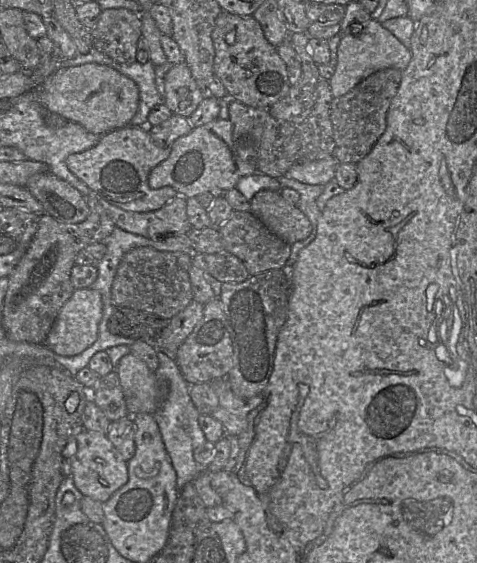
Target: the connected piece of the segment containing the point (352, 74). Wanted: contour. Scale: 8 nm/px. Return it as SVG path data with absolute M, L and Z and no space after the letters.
M376 19L363 23L359 34L347 34L340 39L337 50L337 64L332 77L328 80L332 96L340 97L351 90L362 79L384 69L396 68L404 70L411 60L409 49L390 31L385 29Z

